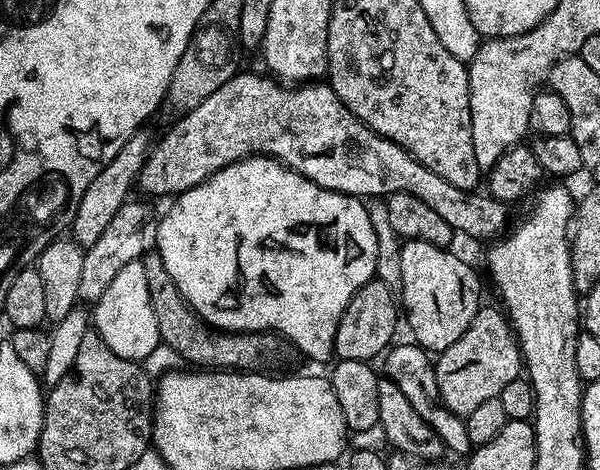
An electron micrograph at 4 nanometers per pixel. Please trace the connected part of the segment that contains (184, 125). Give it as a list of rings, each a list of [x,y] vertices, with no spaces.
[[[261,73],[248,74],[234,74],[222,87],[215,89],[215,93],[207,97],[207,101],[180,116],[174,122],[177,124],[162,139],[160,136],[154,142],[141,172],[137,174],[138,188],[142,187],[149,195],[176,197],[205,179],[210,179],[215,172],[223,170],[227,165],[262,155],[284,163],[315,185],[344,195],[388,197],[395,193],[411,193],[411,197],[419,197],[419,201],[435,209],[435,213],[439,213],[439,217],[443,217],[443,221],[451,225],[454,233],[461,234],[462,231],[473,239],[502,234],[500,231],[505,227],[506,204],[488,193],[477,195],[476,190],[459,189],[451,185],[451,181],[443,181],[439,173],[431,173],[431,169],[424,167],[410,151],[395,145],[395,141],[376,135],[367,124],[353,116],[343,105],[343,101],[339,101],[328,82],[309,81],[304,85],[289,86],[282,85],[273,77],[264,79],[266,76]]]

